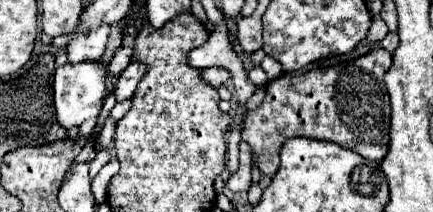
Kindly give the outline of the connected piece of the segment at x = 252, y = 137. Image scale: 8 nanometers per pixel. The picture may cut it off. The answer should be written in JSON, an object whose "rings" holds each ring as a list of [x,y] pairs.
{"rings":[[[377,47],[365,57],[349,63],[339,63],[329,69],[315,69],[307,73],[283,73],[281,77],[269,81],[265,85],[265,99],[255,109],[249,111],[243,121],[243,141],[249,143],[253,153],[257,155],[257,167],[263,175],[273,177],[279,167],[279,151],[283,143],[291,137],[309,137],[319,141],[333,141],[345,149],[351,149],[365,157],[367,161],[381,163],[389,151],[389,93],[383,83],[383,75],[391,67],[391,53]]]}

